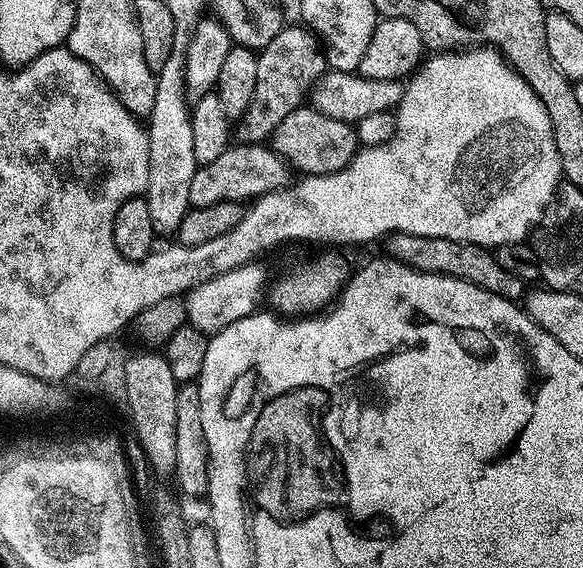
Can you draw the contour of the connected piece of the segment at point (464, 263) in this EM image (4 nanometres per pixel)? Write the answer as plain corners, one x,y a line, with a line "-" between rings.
394,231
387,236
387,243
387,258
396,259
415,271
425,271
431,275
445,275
454,277
458,281
473,283
478,285
478,289
486,289
486,293
494,293
503,299
520,301
525,298
525,280
514,277
514,273
506,273
506,269
498,265
495,254
487,247
479,247
473,243
459,243
442,237
422,237
401,231

